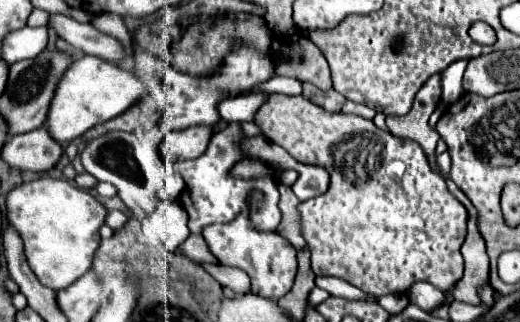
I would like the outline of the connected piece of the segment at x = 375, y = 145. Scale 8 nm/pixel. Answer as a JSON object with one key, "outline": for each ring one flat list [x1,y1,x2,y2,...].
{"outline":[[272,93,270,99,260,107,260,111,256,113,256,125,260,125,262,133,266,135,266,139,278,143,280,147,284,147,296,161,300,163,312,163,312,165,320,165,330,173,330,185,328,191,320,197,308,199,304,203,298,205,298,211,302,215,302,235,308,241,308,247,312,251,312,271,316,275,334,275,340,277,344,281,348,281,350,285,360,287,362,291,373,294,374,296,384,296,388,292,391,294,404,294,410,289,410,285,414,281,428,281,436,287,442,287,442,291,448,291,452,285,456,285,462,279,464,273,464,259,460,253,460,247,466,239,466,221,468,221,468,211,466,207,462,207,462,203,448,191,444,179,440,179,438,175,430,173,428,167,428,157,424,155,422,147,418,143,412,143,410,139,396,139,392,137,388,131,378,129,372,121,358,117,358,115,346,115,346,113,330,113,318,105,314,105,312,101,308,101,304,95,280,95,280,93]]}

